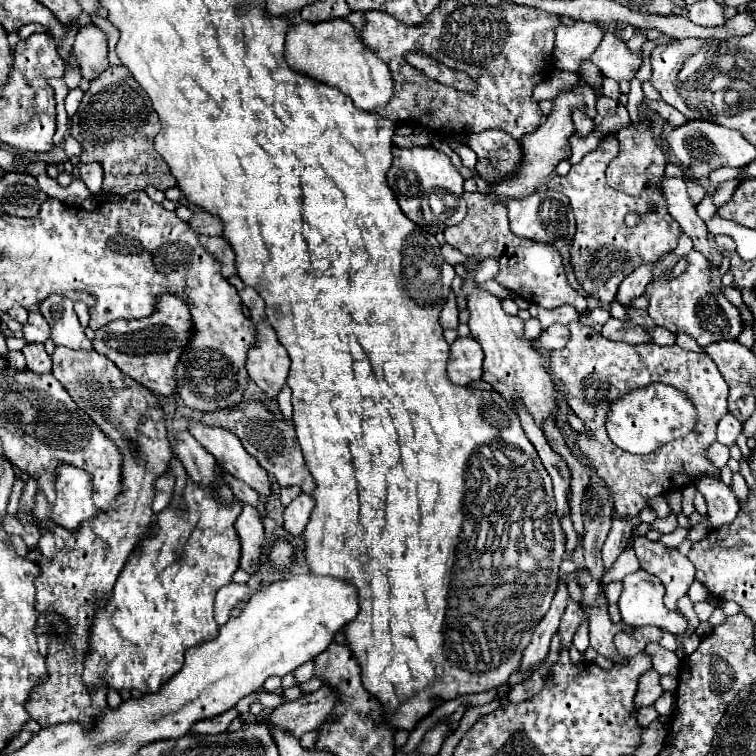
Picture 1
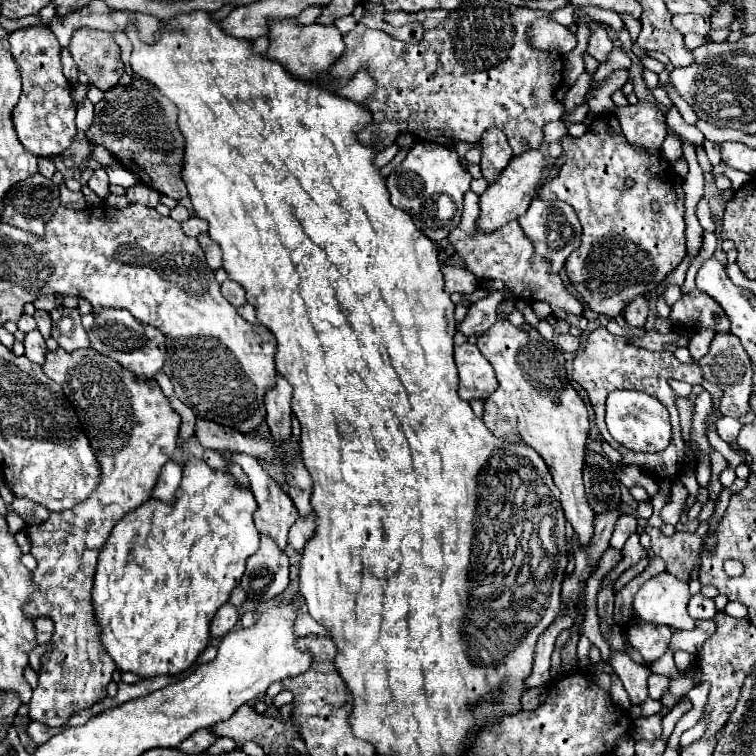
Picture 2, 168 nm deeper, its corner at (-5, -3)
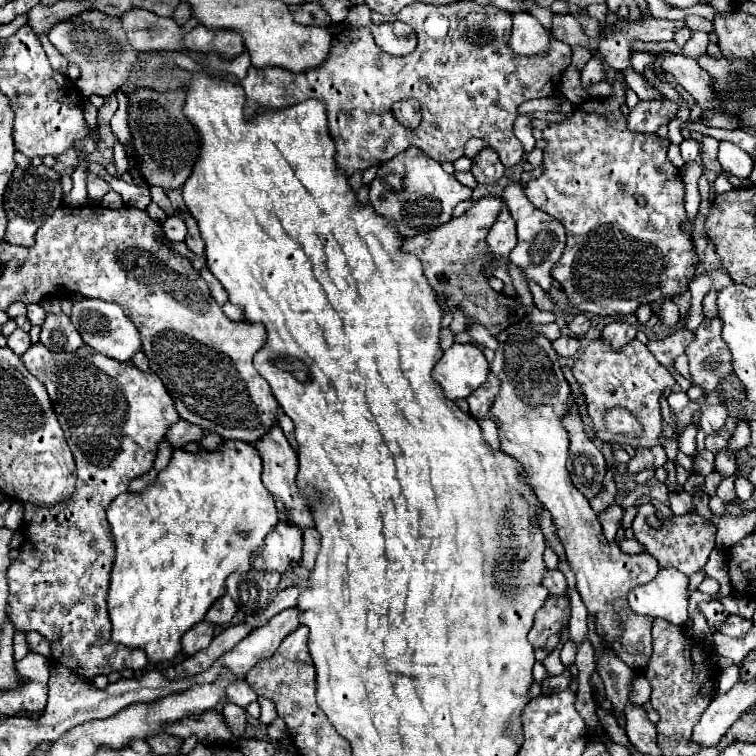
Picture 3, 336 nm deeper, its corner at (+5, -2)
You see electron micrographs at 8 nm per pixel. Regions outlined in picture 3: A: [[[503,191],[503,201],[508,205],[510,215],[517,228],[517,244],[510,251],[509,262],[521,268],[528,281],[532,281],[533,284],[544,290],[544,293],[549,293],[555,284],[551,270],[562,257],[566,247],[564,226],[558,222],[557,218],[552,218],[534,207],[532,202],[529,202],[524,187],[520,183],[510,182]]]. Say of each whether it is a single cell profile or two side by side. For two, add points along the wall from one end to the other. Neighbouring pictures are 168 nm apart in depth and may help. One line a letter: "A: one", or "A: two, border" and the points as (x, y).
A: one

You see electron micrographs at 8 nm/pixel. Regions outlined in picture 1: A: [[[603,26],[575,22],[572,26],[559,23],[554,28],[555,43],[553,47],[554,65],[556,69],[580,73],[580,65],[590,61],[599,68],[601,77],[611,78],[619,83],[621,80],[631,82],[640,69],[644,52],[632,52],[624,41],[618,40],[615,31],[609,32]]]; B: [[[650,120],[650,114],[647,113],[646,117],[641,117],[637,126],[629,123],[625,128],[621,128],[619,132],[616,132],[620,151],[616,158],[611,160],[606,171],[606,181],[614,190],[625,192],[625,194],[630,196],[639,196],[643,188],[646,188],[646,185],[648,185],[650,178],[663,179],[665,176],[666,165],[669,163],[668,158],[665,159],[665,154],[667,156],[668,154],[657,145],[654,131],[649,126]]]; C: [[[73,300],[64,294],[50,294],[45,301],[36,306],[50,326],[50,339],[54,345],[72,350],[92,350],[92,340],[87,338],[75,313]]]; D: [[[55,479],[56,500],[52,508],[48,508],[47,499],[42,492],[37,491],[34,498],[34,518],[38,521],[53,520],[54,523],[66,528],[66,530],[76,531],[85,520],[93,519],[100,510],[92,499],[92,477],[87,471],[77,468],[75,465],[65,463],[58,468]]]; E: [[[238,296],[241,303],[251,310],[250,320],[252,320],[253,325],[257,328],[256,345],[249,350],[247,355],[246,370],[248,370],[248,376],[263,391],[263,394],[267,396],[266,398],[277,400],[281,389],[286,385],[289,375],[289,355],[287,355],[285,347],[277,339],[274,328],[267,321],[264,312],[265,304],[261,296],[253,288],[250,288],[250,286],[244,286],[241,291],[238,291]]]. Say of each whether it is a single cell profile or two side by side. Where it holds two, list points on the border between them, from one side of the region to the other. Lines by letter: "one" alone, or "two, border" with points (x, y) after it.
A: two, border (605, 30), (600, 42), (590, 55), (590, 60)
B: one
C: one
D: one
E: one

